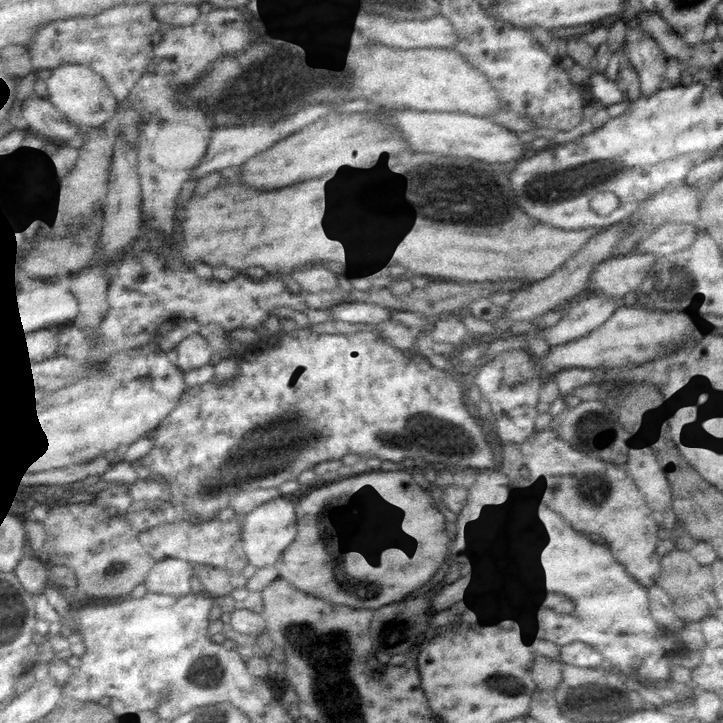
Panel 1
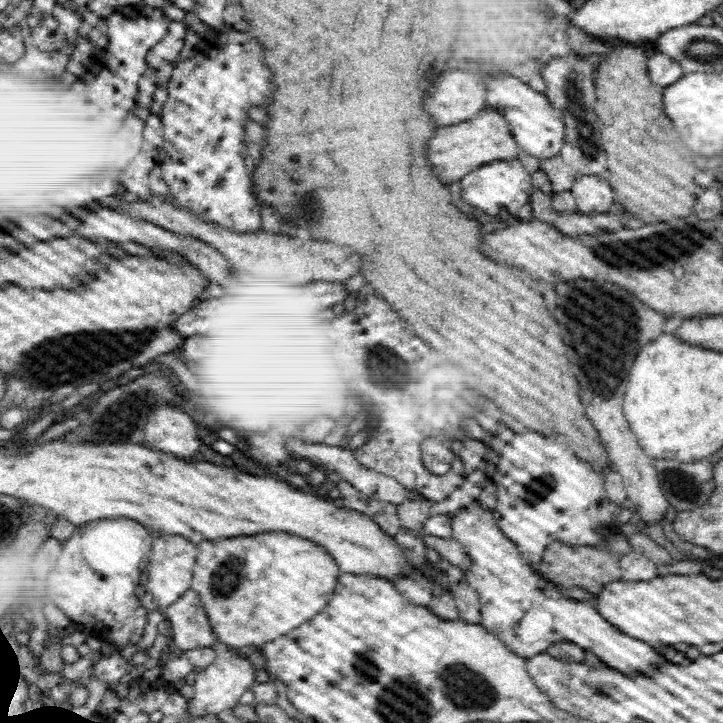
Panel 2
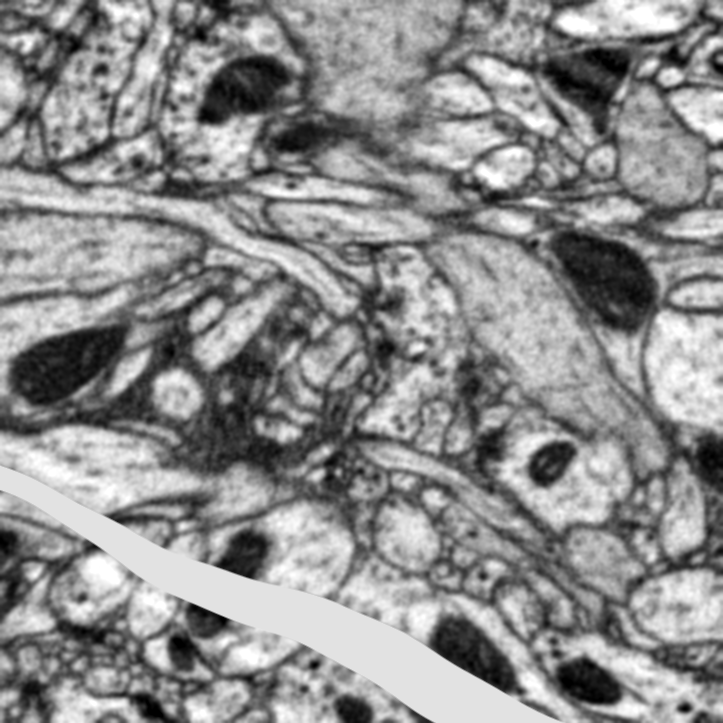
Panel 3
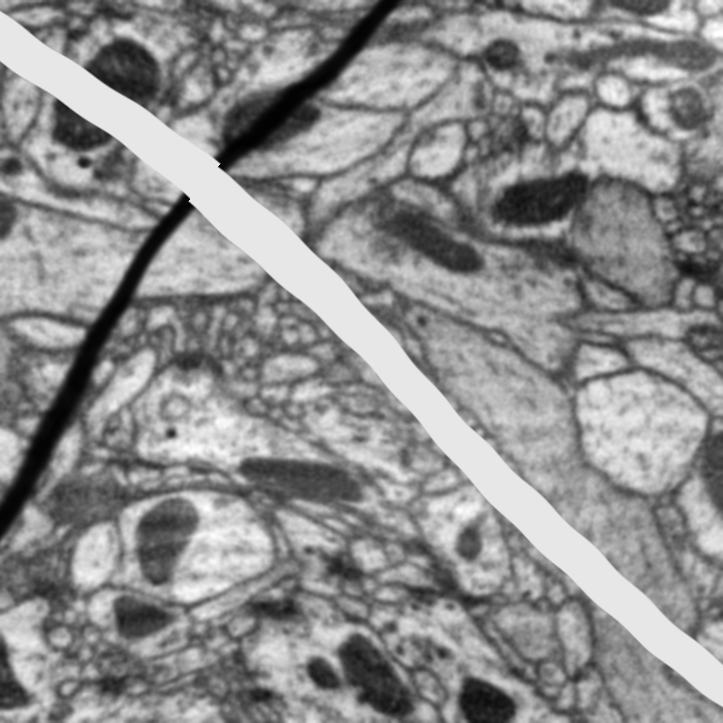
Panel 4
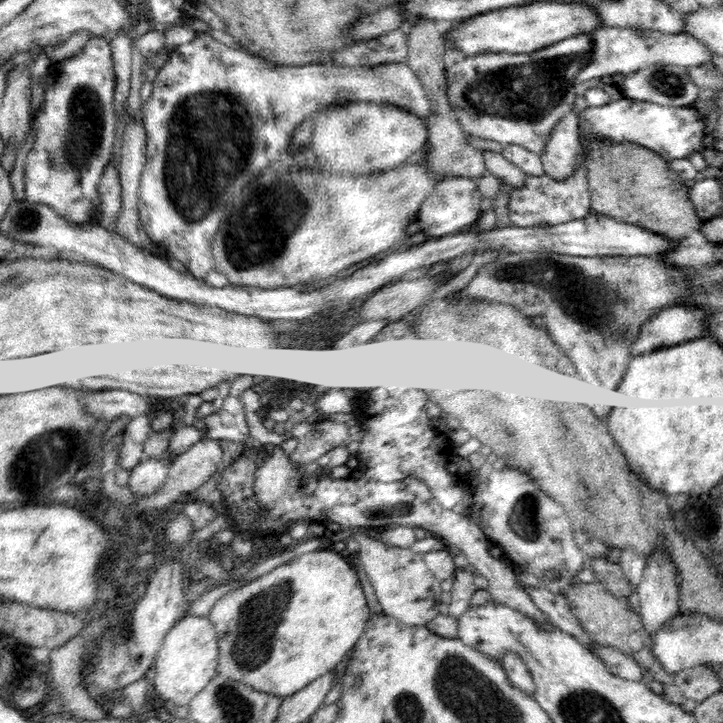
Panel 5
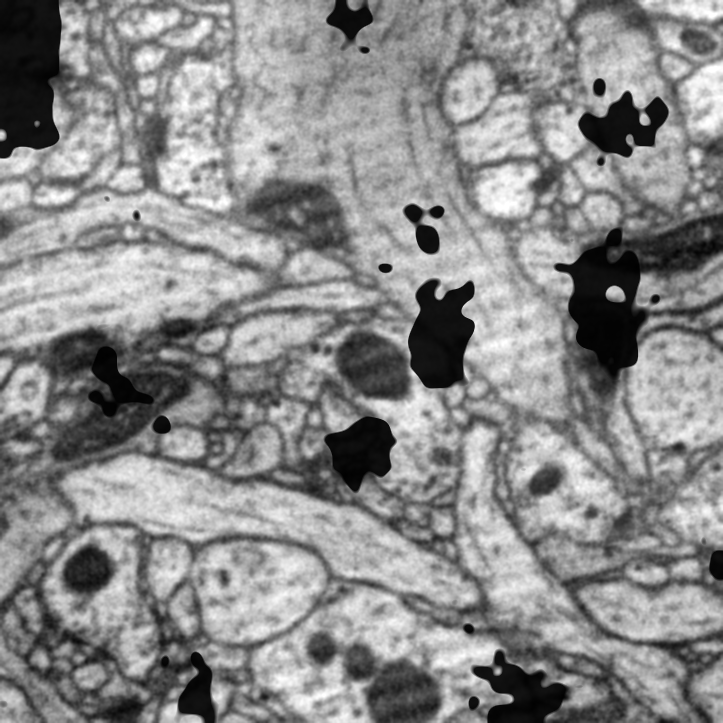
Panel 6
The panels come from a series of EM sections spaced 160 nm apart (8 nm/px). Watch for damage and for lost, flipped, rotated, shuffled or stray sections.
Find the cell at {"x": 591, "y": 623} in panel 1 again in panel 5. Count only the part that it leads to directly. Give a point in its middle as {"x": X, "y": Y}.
{"x": 584, "y": 699}

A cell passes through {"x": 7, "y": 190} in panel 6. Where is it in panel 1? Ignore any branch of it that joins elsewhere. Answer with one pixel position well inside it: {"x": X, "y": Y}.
{"x": 82, "y": 96}

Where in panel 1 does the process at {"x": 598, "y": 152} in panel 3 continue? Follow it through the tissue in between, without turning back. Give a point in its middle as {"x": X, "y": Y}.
{"x": 650, "y": 61}

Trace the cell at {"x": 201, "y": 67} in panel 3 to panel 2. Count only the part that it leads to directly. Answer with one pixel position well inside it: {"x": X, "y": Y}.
{"x": 203, "y": 156}

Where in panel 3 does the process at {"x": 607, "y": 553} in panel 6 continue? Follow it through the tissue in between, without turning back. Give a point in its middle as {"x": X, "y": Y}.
{"x": 602, "y": 561}

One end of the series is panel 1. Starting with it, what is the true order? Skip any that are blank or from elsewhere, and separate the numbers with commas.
1, 4, 5, 3, 2, 6

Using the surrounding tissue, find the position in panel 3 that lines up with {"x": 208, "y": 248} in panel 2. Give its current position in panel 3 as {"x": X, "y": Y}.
{"x": 213, "y": 210}

